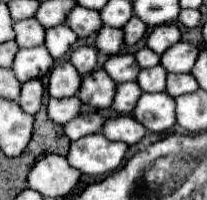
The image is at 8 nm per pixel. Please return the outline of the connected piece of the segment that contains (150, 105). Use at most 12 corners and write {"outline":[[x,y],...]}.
{"outline":[[141,94],[133,118],[151,132],[175,126],[175,98]]}

